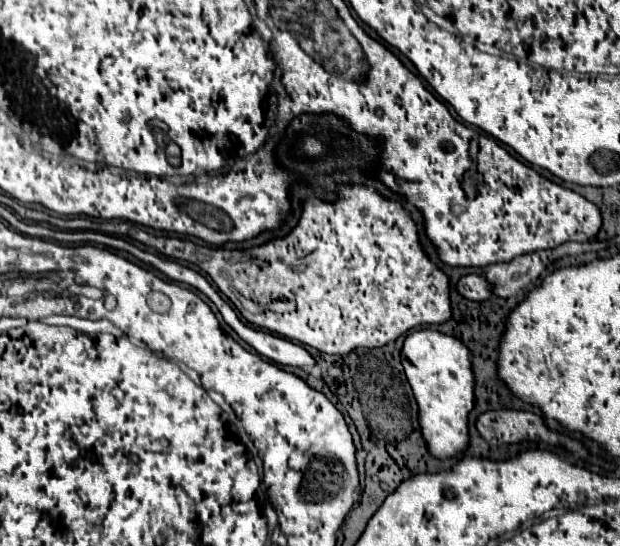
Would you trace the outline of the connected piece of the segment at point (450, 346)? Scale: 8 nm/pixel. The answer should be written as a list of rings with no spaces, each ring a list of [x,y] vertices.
[[[419,329],[407,335],[401,351],[401,365],[419,405],[419,423],[429,451],[439,457],[453,457],[467,447],[467,413],[475,401],[475,373],[471,349],[441,331]]]

